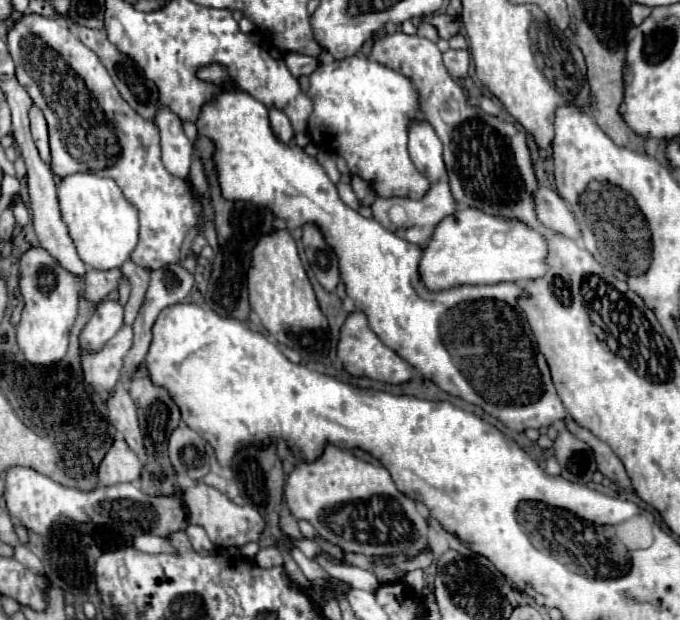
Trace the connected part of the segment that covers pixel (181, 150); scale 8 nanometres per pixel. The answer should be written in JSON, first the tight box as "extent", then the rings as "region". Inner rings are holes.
{"extent":[156,107,194,179],"region":[[[162,107],[156,115],[156,125],[162,139],[164,167],[172,175],[186,179],[190,175],[190,163],[194,157],[194,143],[186,137],[180,117],[174,115],[170,109]]]}

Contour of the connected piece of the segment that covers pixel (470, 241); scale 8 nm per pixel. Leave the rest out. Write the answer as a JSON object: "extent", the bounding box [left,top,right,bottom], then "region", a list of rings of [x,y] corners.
{"extent":[420,207,548,291],"region":[[[474,207],[460,209],[448,219],[442,219],[428,247],[424,249],[420,261],[420,277],[430,291],[450,289],[456,285],[496,285],[500,281],[514,281],[514,283],[532,281],[544,275],[544,271],[548,271],[548,241],[544,239],[544,235],[540,235],[540,231],[528,227],[520,219],[494,217]]]}

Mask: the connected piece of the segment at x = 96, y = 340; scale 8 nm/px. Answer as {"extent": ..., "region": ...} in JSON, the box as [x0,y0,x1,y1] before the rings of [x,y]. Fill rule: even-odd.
{"extent":[80,301,124,351],"region":[[[104,301],[96,309],[88,325],[82,329],[80,345],[90,351],[98,351],[108,339],[116,335],[116,331],[122,325],[124,325],[124,305],[120,305],[118,301]]]}

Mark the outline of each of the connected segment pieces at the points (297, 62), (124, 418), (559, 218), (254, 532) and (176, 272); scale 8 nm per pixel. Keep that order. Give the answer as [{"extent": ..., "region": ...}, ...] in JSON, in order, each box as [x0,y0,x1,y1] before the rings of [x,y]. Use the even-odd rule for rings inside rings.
[{"extent":[286,53,320,77],"region":[[[288,53],[286,65],[294,77],[302,77],[302,75],[312,75],[312,71],[316,71],[320,61],[316,57],[308,57],[308,55],[300,55],[300,53]]]},{"extent":[108,383,144,461],"region":[[[122,383],[116,385],[112,397],[108,399],[108,413],[110,413],[110,423],[116,427],[116,431],[124,437],[128,447],[144,461],[144,435],[140,435],[138,427],[138,417],[136,417],[136,405],[132,403],[132,397],[128,395],[126,387]]]},{"extent":[532,185,580,239],"region":[[[540,185],[532,193],[532,201],[534,201],[534,211],[536,211],[538,219],[546,229],[552,229],[552,231],[556,231],[564,237],[570,237],[570,239],[580,237],[578,223],[574,221],[568,205],[556,191]]]},{"extent":[184,483,266,547],"region":[[[204,483],[190,487],[184,491],[184,507],[188,511],[188,521],[192,525],[200,525],[206,529],[210,541],[216,547],[242,547],[250,541],[258,541],[262,531],[266,529],[266,519],[252,505],[236,505],[224,493]],[[192,515],[192,519],[190,519]]]},{"extent":[122,263,194,381],"region":[[[172,263],[168,267],[162,267],[162,269],[156,269],[156,271],[150,271],[150,287],[146,291],[146,297],[144,297],[144,303],[140,307],[140,313],[134,321],[134,345],[132,349],[128,351],[126,359],[124,359],[124,371],[122,371],[122,381],[128,381],[132,371],[136,371],[138,365],[142,365],[148,349],[150,349],[150,343],[152,343],[152,327],[154,327],[154,321],[158,319],[160,311],[170,307],[170,305],[176,305],[176,303],[182,303],[182,299],[186,299],[186,295],[190,293],[194,285],[194,277],[180,265],[180,263]]]}]

